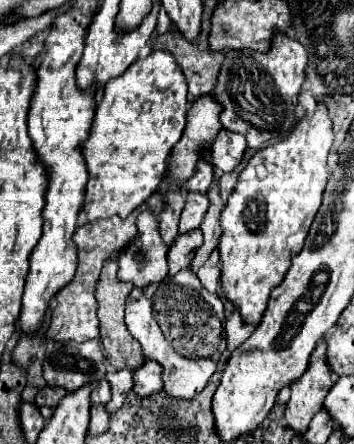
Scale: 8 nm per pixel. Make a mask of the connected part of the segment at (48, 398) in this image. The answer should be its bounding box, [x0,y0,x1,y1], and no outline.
[36,387,68,409]

